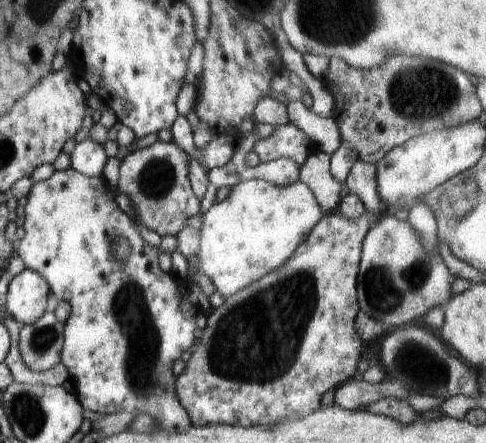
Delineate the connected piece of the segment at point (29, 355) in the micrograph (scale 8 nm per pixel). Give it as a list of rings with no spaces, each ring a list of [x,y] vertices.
[[[44,312],[33,324],[22,326],[20,330],[20,355],[27,367],[34,371],[42,371],[59,363],[63,350],[63,324],[52,312]]]

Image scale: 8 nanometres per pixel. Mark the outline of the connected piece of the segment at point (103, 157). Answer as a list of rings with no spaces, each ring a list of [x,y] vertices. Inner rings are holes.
[[[89,137],[78,142],[71,153],[71,168],[86,177],[100,177],[109,158],[105,146]]]

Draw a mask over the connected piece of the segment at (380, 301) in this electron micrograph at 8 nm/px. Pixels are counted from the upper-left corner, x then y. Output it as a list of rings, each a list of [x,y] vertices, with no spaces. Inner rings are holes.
[[[391,212],[382,214],[377,224],[368,230],[368,233],[365,235],[364,241],[362,242],[361,260],[357,273],[358,277],[356,280],[356,293],[359,310],[363,314],[366,314],[373,320],[382,322],[388,329],[400,328],[409,324],[415,324],[416,318],[422,318],[422,316],[424,316],[424,314],[426,314],[426,312],[429,312],[432,308],[442,307],[443,304],[451,298],[451,292],[453,291],[451,285],[453,284],[453,280],[456,278],[456,276],[450,274],[449,270],[445,266],[443,258],[438,251],[435,251],[434,253],[426,253],[423,248],[424,246],[419,242],[417,235],[414,233],[414,230],[408,225],[407,221],[397,220]]]

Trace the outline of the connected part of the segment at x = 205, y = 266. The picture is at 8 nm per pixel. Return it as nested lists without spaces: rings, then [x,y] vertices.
[[[261,179],[240,182],[232,186],[228,198],[223,202],[216,202],[202,215],[204,220],[199,228],[199,248],[191,266],[198,273],[204,274],[224,299],[229,298],[238,290],[262,279],[268,272],[282,267],[294,255],[296,248],[306,241],[323,214],[314,194],[302,182],[297,181],[286,187],[278,187]]]

